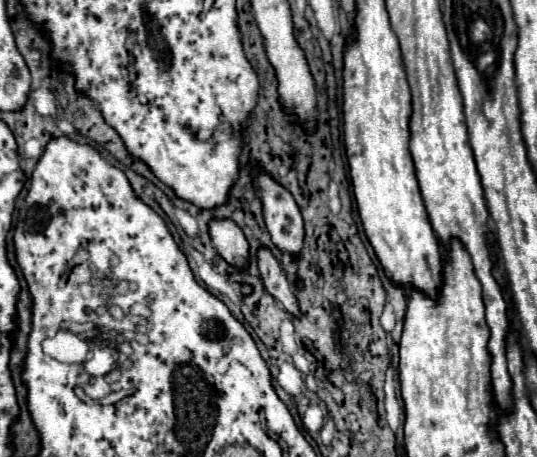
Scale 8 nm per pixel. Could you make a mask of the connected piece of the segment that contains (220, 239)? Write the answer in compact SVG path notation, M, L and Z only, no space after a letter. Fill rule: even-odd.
M212 220L210 222L212 246L218 254L234 268L248 268L250 246L244 232L232 220Z

